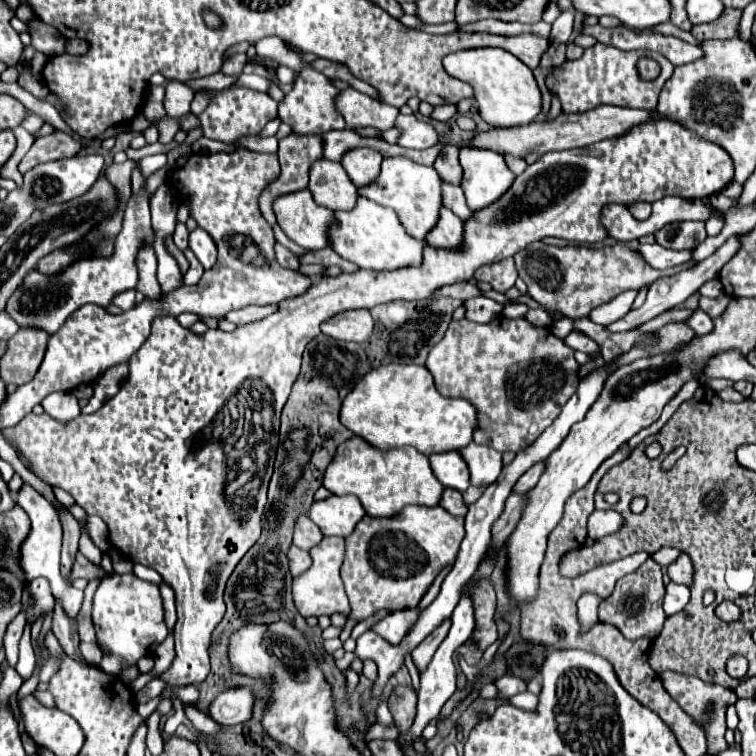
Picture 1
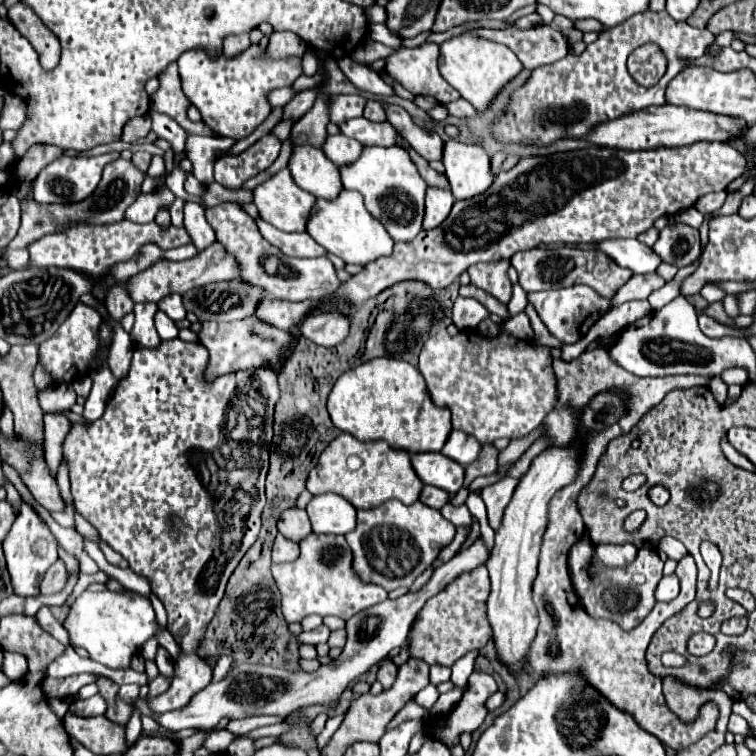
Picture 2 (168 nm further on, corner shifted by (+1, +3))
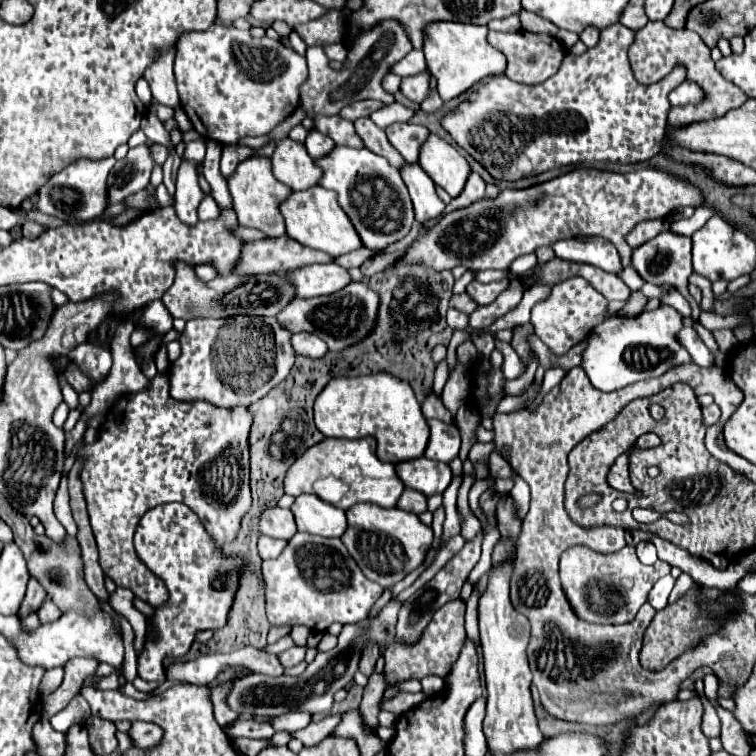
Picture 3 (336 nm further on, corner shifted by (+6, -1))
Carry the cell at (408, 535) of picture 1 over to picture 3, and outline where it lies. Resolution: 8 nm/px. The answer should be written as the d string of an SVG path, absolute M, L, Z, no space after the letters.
M376 503L354 505L346 511L348 529L342 535L342 543L346 545L352 559L358 563L362 573L384 589L402 581L408 573L418 569L426 557L426 551L432 547L434 531L424 525L418 515L408 513L404 509L384 509Z

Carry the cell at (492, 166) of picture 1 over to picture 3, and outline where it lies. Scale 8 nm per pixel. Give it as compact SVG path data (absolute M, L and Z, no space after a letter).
M430 135L430 139L424 143L420 167L430 175L436 185L442 185L452 199L462 193L472 173L470 163L438 135Z

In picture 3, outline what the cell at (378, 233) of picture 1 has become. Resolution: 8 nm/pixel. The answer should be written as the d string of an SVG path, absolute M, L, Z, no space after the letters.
M314 187L314 189L306 189L306 191L294 191L282 205L280 211L284 215L286 221L286 233L296 239L298 243L324 251L330 257L338 257L338 255L346 255L352 253L356 249L362 249L364 243L360 239L360 235L356 233L354 225L350 223L348 215L342 211L340 203L338 203L338 195L334 191L328 191L324 187Z

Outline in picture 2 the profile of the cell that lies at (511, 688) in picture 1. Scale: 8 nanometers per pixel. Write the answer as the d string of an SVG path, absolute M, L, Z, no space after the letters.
M473 671L467 683L467 691L463 693L461 701L453 707L447 715L429 715L423 721L427 735L441 741L447 747L459 743L461 733L473 733L485 721L487 709L485 701L489 695L497 691L497 683L491 675L483 671Z

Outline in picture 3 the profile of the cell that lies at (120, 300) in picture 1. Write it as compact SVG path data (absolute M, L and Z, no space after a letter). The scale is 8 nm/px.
M122 321L122 323L118 325L118 329L116 329L116 333L114 333L114 345L112 345L112 359L114 359L112 371L110 371L110 375L104 379L104 383L100 383L98 389L92 391L92 401L90 401L90 405L84 407L80 421L74 425L74 429L72 429L70 435L66 437L66 457L70 457L70 453L72 453L72 449L76 447L76 443L82 441L82 435L84 435L84 431L86 431L88 421L90 421L92 417L96 417L98 413L102 413L112 397L118 397L118 395L122 395L122 393L142 391L142 389L148 387L150 381L144 377L144 373L142 373L142 369L140 369L140 365L138 365L138 361L136 361L136 357L134 357L134 353L132 353L132 345L130 345L130 335L132 335L132 331L134 331L134 323L130 323L130 321Z

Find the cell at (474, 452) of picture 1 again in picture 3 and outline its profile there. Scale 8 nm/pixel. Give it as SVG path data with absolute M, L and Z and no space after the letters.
M430 419L430 441L424 451L424 457L450 463L454 457L458 457L460 451L460 433L458 427L442 423L438 419Z

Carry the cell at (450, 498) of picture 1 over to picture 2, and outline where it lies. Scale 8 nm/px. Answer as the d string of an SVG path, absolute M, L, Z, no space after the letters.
M425 485L419 495L419 501L425 503L427 507L433 507L433 509L441 509L447 503L447 499L449 499L449 495L443 489L431 487L431 485Z

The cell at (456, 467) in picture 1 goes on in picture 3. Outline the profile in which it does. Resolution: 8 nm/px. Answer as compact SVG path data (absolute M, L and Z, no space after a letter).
M426 457L396 463L396 473L410 489L418 489L424 495L444 493L452 483L452 469L446 463L438 463Z

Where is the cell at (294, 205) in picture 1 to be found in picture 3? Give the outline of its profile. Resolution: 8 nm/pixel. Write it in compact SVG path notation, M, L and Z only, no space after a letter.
M250 157L238 165L238 171L228 179L228 189L234 199L234 211L238 215L238 223L246 227L256 227L264 231L268 237L286 235L286 225L280 213L280 203L286 201L292 193L290 187L280 183L272 173L272 163L268 157Z

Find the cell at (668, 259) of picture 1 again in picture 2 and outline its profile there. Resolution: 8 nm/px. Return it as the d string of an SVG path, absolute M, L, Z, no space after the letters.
M603 239L595 243L595 247L611 257L619 267L629 269L633 275L653 273L661 263L653 249L637 239Z

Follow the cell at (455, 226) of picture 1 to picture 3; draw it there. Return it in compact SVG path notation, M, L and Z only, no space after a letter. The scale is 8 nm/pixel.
M406 165L402 171L402 179L408 185L412 203L414 203L414 213L416 213L416 221L420 225L436 219L444 209L446 203L436 195L434 189L434 181L426 175L426 171L418 165Z

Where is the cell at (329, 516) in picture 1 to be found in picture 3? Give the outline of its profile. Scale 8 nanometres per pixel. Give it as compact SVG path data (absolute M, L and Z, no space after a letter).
M300 495L292 505L298 531L322 535L322 537L340 537L346 531L346 513L332 503L322 501L318 495Z

